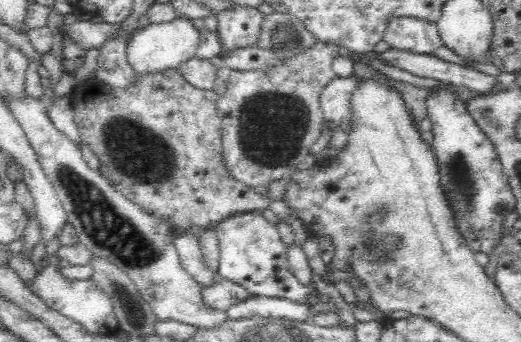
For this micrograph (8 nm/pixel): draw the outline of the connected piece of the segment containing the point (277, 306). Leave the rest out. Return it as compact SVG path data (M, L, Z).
M251 296L229 306L225 313L229 319L251 317L291 318L299 322L310 320L307 303L293 302L286 298L269 298L268 296Z

